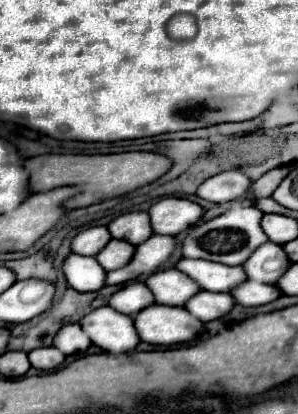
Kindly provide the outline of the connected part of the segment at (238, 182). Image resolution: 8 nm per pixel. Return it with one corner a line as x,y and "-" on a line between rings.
229,170
207,178
199,186
197,196
215,204
223,204
223,202
239,200
249,188
251,188
251,180
241,170

